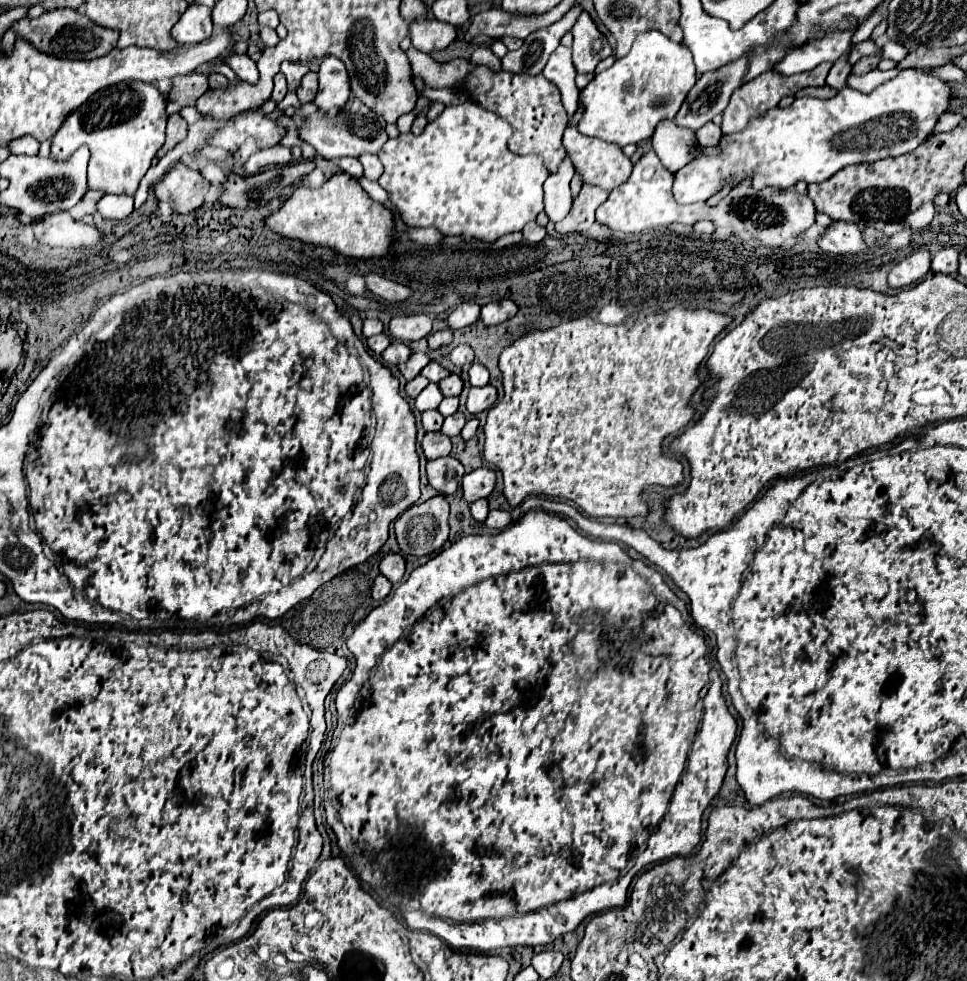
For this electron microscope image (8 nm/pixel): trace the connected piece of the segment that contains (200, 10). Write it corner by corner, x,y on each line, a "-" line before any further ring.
190,5
180,21
170,31
176,43
198,43
212,35
210,9
204,5

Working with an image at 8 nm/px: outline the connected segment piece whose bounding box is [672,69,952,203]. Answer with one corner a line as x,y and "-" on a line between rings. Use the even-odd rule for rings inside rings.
904,69
898,73
898,77
878,85
872,93
860,93
856,89
844,87
838,91
832,99
814,99
814,97
802,97
796,99
790,107
774,107
766,111
760,117
752,117
748,127
740,133
722,135
718,143
718,155
700,155
692,163
688,163
684,169
680,169
674,175
674,199
678,203
696,203
696,201
708,201
712,195
716,195
726,185
736,187
742,179
750,179
750,187
764,189
764,187
778,187
788,189
796,185
798,181
806,183
822,183
830,179
834,173
844,169
846,165
856,163
872,163
884,157
896,157
906,155
914,151
920,143
926,141
926,137
932,133
932,127
936,125
938,117
946,111
950,95
950,85
932,77
928,69
916,71
916,69

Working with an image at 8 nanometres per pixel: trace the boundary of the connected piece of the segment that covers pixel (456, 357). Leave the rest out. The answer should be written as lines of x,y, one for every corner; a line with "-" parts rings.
458,345
458,347
454,347
452,353
450,353
450,361
452,361
454,365
458,365
458,367
470,365
470,363
474,361
474,351
472,351
472,347
470,347
470,345

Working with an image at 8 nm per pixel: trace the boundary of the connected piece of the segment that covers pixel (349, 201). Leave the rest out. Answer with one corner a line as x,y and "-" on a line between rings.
338,173
330,181
326,181
320,189
298,187
292,193
292,197
284,201
282,209
266,219
266,225
274,233
280,233
282,237
300,239
304,243
314,243
314,245
326,245
346,257
368,259
368,257
382,257
388,253
388,249
392,245
390,233
394,229
394,219
392,219
392,213
384,205
370,199
370,195
358,185
358,181
354,177
350,177
348,173

